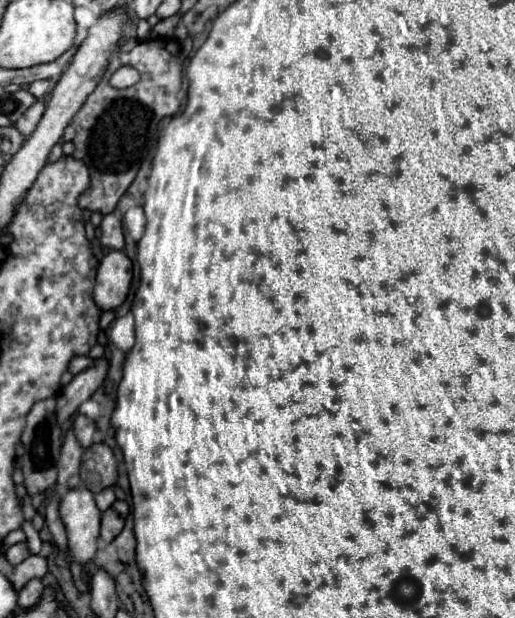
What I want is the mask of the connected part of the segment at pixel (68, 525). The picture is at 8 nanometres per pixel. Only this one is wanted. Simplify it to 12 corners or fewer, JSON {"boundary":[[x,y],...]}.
{"boundary":[[85,487],[61,495],[67,561],[97,553],[101,511]]}

